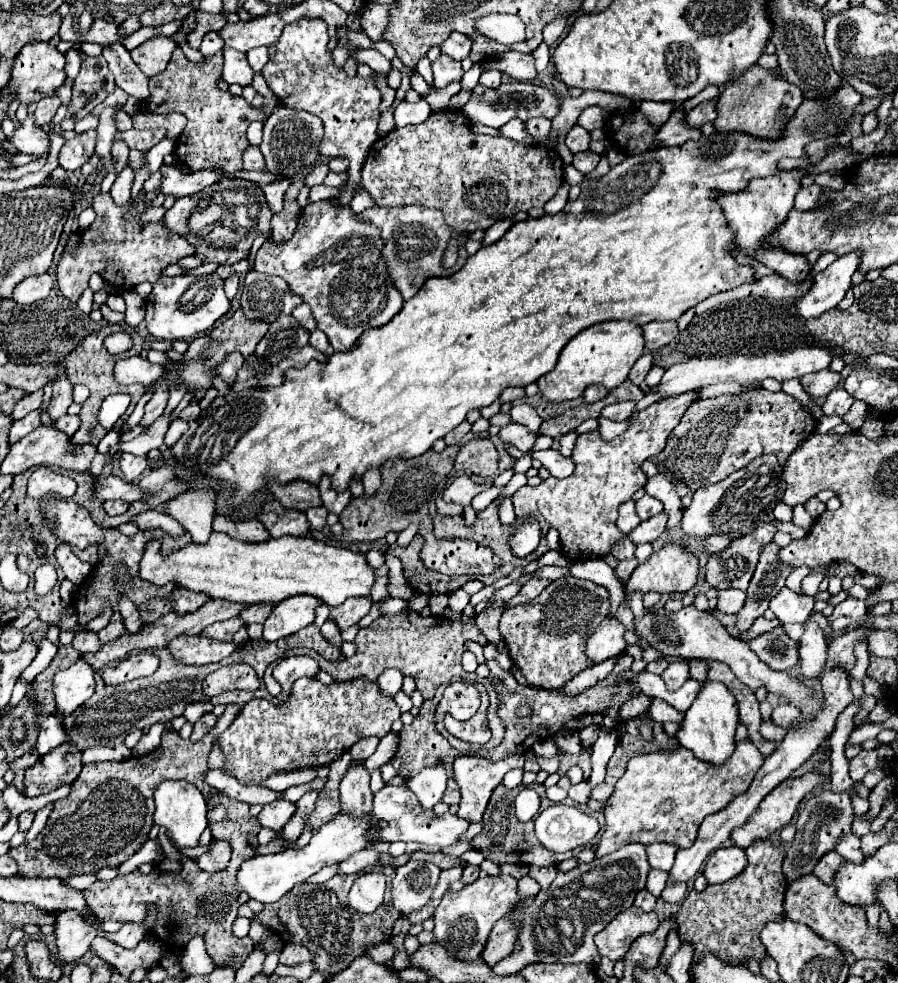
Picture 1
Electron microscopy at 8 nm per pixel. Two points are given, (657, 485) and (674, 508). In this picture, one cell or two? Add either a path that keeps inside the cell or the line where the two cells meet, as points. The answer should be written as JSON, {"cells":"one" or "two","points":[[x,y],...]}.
{"cells":"one","points":[[665,496]]}

